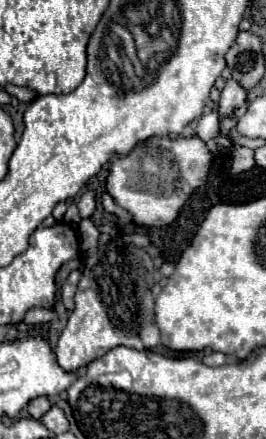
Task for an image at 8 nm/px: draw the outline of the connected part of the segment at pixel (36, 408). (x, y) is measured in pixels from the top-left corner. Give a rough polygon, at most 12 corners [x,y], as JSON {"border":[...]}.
{"border":[[36,397],[28,403],[30,417],[42,419],[50,409],[46,397]]}

